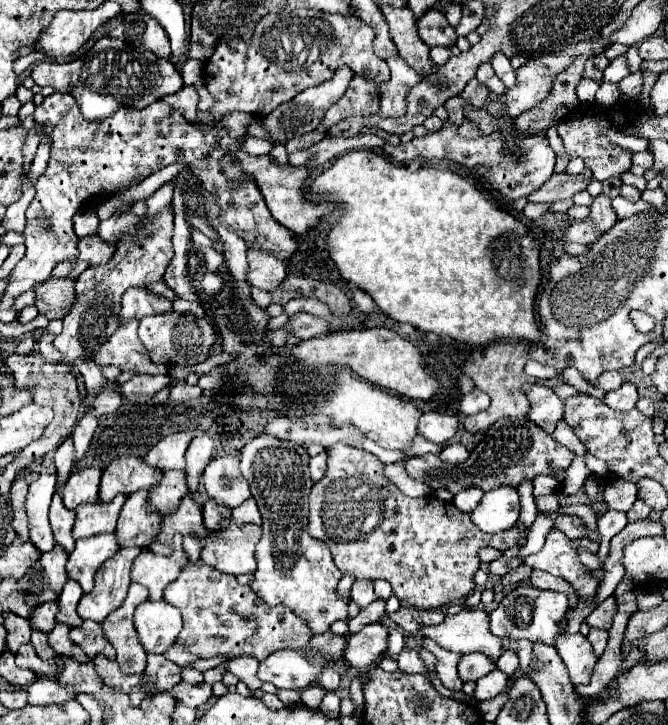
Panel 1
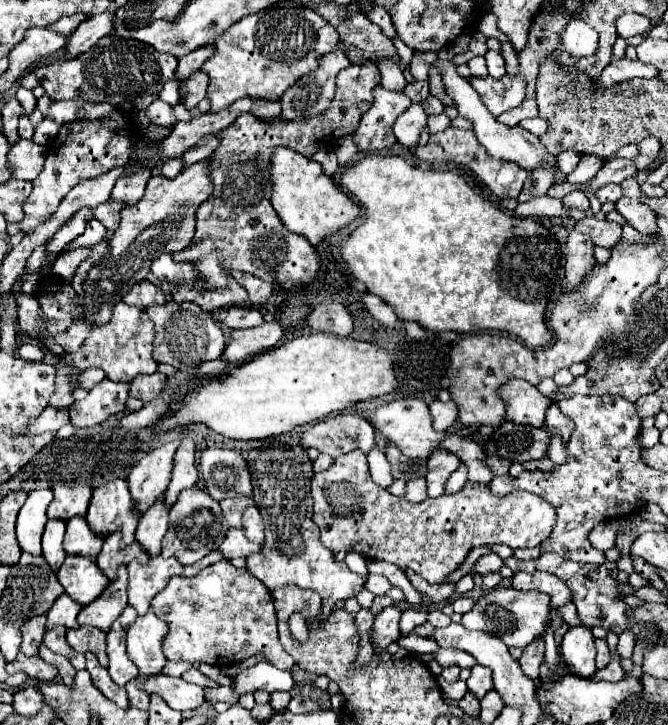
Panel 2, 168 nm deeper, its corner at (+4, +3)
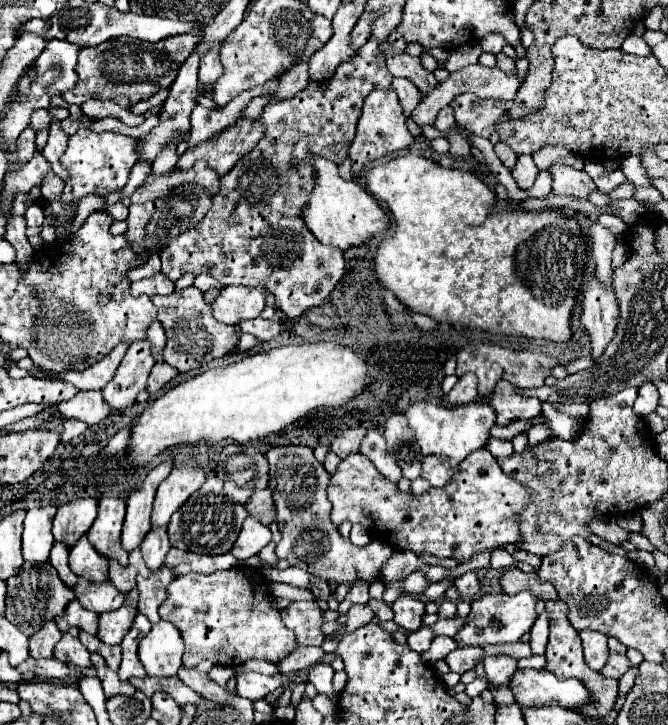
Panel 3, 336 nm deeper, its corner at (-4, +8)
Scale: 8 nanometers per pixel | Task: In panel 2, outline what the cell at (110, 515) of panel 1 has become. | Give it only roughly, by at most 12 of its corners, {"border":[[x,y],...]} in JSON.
{"border":[[83,517],[67,521],[63,549],[67,555],[95,561],[103,539]]}

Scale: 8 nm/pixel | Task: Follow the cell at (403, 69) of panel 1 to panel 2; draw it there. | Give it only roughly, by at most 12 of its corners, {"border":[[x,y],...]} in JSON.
{"border":[[373,89],[353,141],[359,151],[397,143],[395,119],[411,107],[403,91]]}

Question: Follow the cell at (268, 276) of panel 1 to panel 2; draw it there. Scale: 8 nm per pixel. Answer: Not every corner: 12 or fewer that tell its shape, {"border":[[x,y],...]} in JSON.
{"border":[[241,273],[231,275],[247,291],[253,307],[263,305],[273,285]]}

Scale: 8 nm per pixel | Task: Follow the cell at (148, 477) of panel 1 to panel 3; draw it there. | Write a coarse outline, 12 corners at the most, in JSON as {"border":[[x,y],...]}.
{"border":[[99,500],[87,536],[107,558],[127,566],[121,546],[125,500]]}

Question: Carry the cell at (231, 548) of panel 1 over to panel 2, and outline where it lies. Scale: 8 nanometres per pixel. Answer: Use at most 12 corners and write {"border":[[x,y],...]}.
{"border":[[231,529],[219,547],[225,559],[259,553],[243,529]]}

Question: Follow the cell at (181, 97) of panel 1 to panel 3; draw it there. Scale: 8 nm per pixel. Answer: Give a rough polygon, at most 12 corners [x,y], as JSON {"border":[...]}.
{"border":[[219,44],[203,54],[199,64],[201,86],[213,86],[221,78]]}

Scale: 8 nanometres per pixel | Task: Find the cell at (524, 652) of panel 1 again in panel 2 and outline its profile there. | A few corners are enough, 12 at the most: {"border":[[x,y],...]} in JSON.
{"border":[[541,637],[523,649],[519,663],[529,679],[539,677],[545,645]]}

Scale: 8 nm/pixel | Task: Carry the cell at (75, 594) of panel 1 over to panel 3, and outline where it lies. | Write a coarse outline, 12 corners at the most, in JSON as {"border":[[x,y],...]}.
{"border":[[71,600],[63,618],[89,634],[97,632],[97,614]]}

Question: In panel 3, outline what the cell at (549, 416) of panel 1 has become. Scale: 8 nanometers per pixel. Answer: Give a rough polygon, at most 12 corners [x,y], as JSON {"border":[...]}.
{"border":[[499,380],[491,394],[499,426],[541,416],[539,398]]}

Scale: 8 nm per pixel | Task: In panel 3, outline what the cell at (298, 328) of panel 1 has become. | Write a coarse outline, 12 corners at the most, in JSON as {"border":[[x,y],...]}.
{"border":[[243,320],[243,334],[259,342],[271,342],[281,334],[277,320]]}

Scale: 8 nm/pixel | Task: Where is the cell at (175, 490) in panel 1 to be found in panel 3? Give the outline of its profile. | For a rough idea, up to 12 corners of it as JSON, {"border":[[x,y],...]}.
{"border":[[151,528],[141,542],[149,570],[161,568],[167,552],[167,528]]}

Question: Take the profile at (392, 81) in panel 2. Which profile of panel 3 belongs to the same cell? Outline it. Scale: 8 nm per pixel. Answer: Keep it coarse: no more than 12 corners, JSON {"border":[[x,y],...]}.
{"border":[[393,78],[391,88],[407,116],[419,104],[419,90],[411,80]]}

